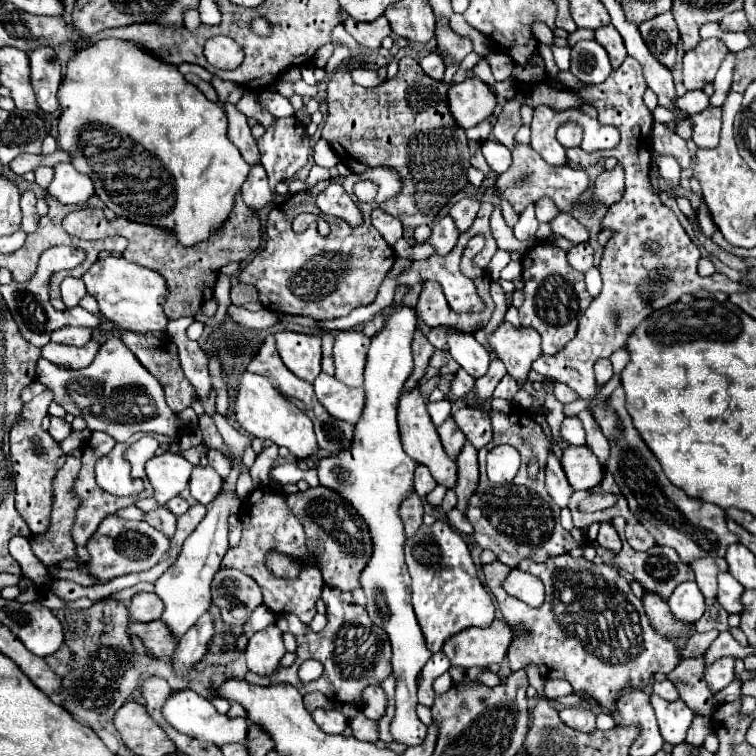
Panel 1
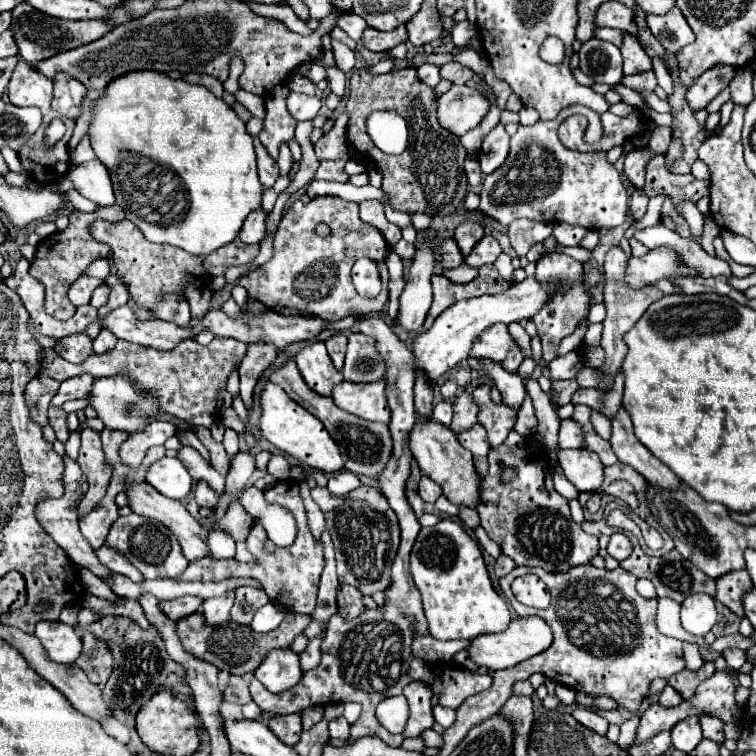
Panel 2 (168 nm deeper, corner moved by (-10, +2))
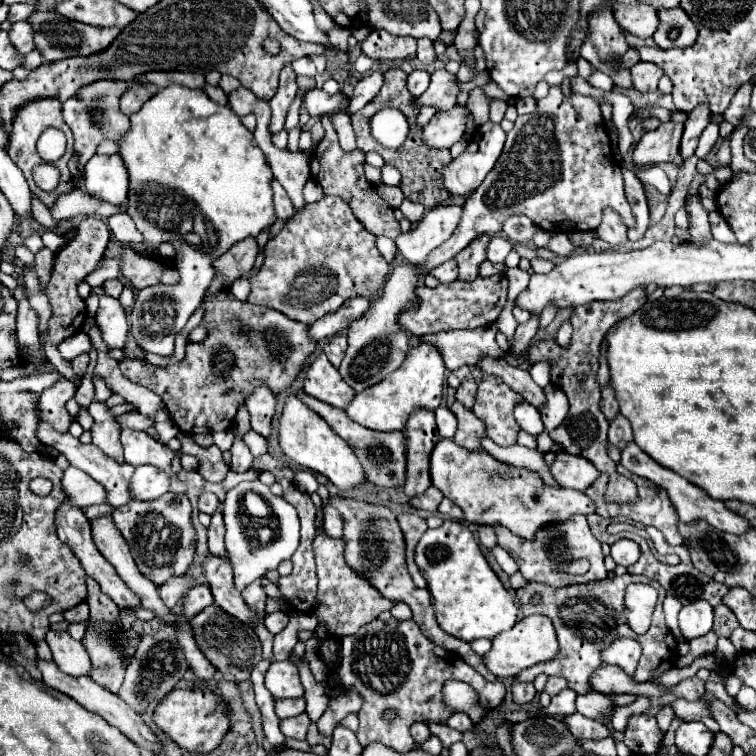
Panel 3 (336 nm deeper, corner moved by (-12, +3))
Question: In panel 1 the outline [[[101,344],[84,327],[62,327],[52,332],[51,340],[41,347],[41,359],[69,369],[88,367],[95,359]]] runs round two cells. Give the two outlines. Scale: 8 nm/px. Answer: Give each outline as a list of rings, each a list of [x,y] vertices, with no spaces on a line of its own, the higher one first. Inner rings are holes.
[[[62,327],[52,332],[51,340],[53,343],[62,345],[82,347],[92,337],[92,330],[84,327]]]
[[[91,337],[82,347],[62,345],[50,340],[45,347],[41,347],[41,359],[47,359],[58,366],[64,365],[69,369],[82,369],[92,363],[100,346],[96,337]]]

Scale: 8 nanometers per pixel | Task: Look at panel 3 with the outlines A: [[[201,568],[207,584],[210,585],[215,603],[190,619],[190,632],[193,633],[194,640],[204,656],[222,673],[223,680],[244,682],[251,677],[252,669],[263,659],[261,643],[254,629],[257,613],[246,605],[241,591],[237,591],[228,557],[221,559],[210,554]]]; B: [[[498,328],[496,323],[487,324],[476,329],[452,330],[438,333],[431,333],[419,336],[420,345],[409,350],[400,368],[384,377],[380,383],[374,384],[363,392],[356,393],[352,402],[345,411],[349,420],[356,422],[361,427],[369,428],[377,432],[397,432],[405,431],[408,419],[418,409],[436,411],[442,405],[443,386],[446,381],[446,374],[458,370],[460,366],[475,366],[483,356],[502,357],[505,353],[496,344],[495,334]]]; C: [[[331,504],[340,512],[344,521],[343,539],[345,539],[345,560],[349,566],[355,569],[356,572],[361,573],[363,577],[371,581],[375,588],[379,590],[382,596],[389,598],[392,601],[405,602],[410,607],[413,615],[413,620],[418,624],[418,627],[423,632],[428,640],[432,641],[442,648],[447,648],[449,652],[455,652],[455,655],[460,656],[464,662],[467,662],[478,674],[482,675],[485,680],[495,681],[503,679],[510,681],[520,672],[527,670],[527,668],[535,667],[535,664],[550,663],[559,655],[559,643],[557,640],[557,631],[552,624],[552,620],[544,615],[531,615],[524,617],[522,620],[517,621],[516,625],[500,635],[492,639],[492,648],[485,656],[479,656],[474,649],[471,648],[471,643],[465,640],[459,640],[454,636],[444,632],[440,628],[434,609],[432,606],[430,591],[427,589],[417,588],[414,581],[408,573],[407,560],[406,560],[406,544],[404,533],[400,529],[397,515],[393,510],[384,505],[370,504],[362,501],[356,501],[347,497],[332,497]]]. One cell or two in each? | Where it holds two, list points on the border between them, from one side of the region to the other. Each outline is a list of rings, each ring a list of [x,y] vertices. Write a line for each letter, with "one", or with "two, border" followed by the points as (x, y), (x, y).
A: two, border (215, 602), (229, 614), (253, 627)
B: two, border (421, 343), (430, 344), (435, 349), (443, 361), (443, 366), (448, 371)
C: two, border (483, 656), (483, 663), (497, 678)

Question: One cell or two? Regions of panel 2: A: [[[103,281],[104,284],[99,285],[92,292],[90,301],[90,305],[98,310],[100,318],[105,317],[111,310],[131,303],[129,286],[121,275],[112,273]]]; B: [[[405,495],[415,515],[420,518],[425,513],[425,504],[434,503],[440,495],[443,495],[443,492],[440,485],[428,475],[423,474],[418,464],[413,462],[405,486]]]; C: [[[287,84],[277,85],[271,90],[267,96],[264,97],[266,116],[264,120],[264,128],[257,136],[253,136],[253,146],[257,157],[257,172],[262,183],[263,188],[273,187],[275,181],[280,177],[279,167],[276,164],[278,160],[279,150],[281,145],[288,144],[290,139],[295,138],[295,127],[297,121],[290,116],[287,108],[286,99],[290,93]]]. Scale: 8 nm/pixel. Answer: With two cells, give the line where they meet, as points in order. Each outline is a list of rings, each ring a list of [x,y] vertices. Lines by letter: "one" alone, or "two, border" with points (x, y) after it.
A: two, border (104, 284), (109, 290), (108, 298), (105, 304), (97, 309)
B: two, border (422, 473), (418, 482), (418, 494), (425, 503)
C: two, border (257, 135), (265, 150), (275, 160)

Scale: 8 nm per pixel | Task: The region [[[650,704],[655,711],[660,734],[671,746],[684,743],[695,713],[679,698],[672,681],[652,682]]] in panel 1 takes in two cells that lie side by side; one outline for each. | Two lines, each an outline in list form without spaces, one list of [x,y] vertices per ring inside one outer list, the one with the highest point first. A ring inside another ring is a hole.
[[[666,679],[661,682],[652,682],[649,687],[650,693],[655,693],[655,695],[659,695],[660,698],[666,701],[676,701],[679,698],[678,690],[673,686],[672,681]]]
[[[650,693],[650,704],[655,711],[660,734],[671,746],[684,743],[695,713],[682,699],[666,701],[655,693]]]

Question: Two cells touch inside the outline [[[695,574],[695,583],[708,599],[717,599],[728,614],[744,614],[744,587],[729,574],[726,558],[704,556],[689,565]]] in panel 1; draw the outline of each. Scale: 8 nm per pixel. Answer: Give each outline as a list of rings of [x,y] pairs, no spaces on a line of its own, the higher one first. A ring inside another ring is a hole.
[[[704,556],[704,558],[696,559],[689,567],[695,574],[695,583],[705,600],[717,599],[717,576],[720,572],[729,572],[726,558]]]
[[[720,572],[717,576],[717,600],[728,614],[742,616],[744,614],[743,594],[744,587],[729,572]]]

